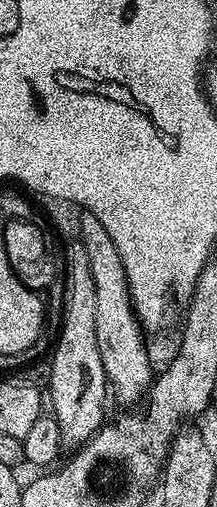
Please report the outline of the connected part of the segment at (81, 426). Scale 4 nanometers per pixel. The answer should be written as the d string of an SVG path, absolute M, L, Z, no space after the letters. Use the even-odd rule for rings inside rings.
M79 242L73 244L69 248L69 261L66 262L65 268L63 264L63 272L65 270L65 293L61 296L61 304L65 307L65 313L61 316L61 337L57 340L57 349L53 352L53 365L49 368L49 392L47 388L47 400L53 403L51 408L51 415L59 422L59 430L61 431L61 439L66 445L73 444L72 446L80 446L85 441L90 440L95 433L100 430L102 424L106 423L107 415L105 416L105 392L107 396L107 377L103 370L103 358L99 354L99 346L95 338L95 278L91 278L91 270L87 266L87 254L83 250L83 246Z

